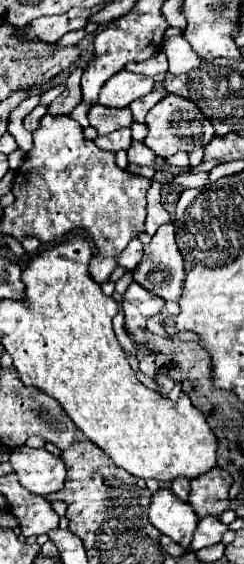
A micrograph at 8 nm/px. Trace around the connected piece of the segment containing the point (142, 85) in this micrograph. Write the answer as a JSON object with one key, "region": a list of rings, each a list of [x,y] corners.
{"region":[[[120,71],[102,87],[98,103],[104,107],[128,107],[134,99],[150,93],[152,87],[154,79],[130,71]]]}

